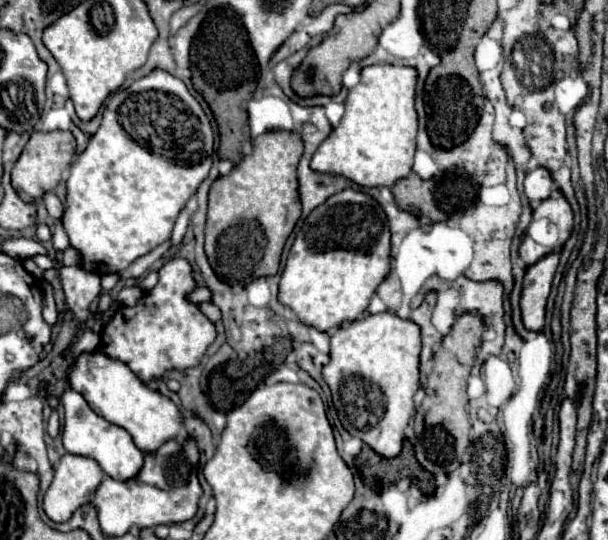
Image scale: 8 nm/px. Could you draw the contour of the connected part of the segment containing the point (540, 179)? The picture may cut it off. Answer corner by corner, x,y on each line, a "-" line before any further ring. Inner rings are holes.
535,168
525,176
525,196
531,202
547,200
551,194
551,186
553,186
553,180
549,172
545,172
545,168

